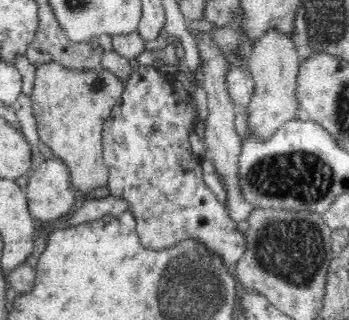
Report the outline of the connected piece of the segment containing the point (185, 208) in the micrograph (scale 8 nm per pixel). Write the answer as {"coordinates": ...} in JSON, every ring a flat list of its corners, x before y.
{"coordinates":[[134,65,130,79,125,81,125,88,124,93,121,94,121,101,113,107,111,115,105,119,103,129,101,129,103,156,108,171,107,186,110,190,110,194,123,198,123,201,127,203,128,209,133,212,135,222,137,222,135,230,137,230,139,240,141,240,141,244,143,244,145,248,151,248,151,250,157,251,165,249,166,247,171,247,174,243,180,242,181,239,197,239,197,242,201,242,203,246,209,247,209,250,215,251,217,254,221,255,221,258,225,260,225,263,231,266,243,257,243,253,245,253,245,243,247,243,247,241,245,241,243,233,237,231,237,222,229,217,227,208,217,200,215,193,207,187,203,180,201,161,192,153,190,141,188,140,190,127,193,126,194,121,197,120,197,109,195,108,195,104,185,103,184,99,178,97,178,94,172,86,173,79,171,77,171,72,171,68,157,69,154,66]]}

